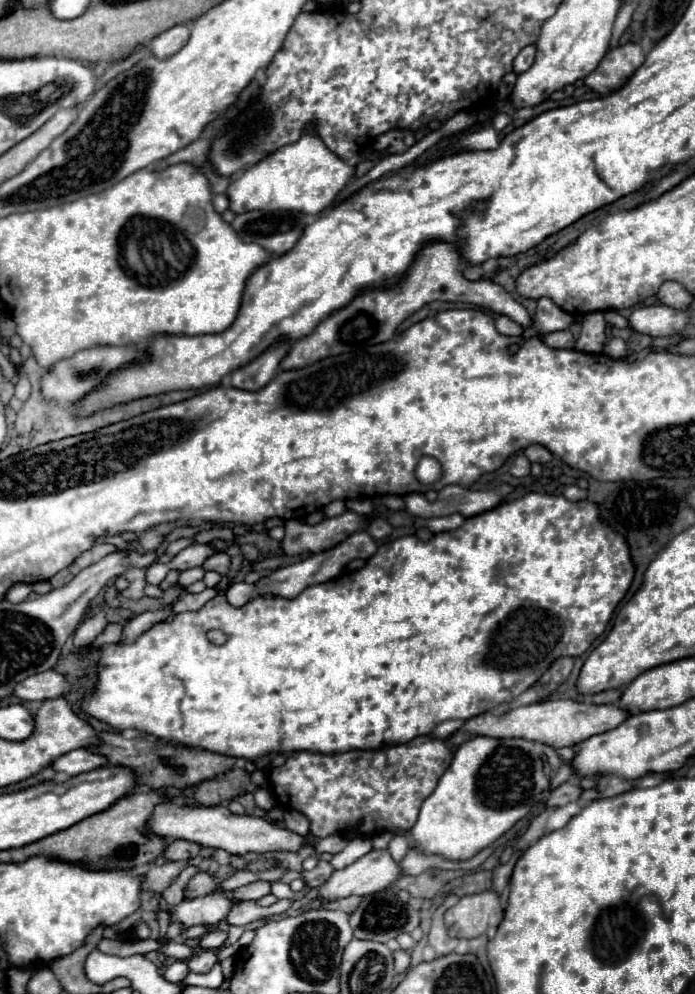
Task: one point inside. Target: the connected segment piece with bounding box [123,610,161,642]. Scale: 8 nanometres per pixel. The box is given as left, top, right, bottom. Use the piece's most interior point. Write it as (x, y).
(141, 623)

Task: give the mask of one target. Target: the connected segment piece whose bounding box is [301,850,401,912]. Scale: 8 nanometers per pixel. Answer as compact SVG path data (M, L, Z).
M371 850L371 852L365 854L363 858L355 860L353 864L349 864L347 868L335 870L335 872L327 878L327 882L319 888L319 896L321 896L321 898L315 898L315 900L311 900L309 904L305 904L305 906L301 908L301 912L309 912L309 910L315 910L315 908L319 910L319 908L323 908L325 902L339 900L339 898L347 898L347 896L353 896L353 894L355 894L355 896L375 894L375 892L379 892L379 890L385 890L395 878L399 878L399 874L401 874L401 868L399 868L397 862L391 860L391 856L389 856L387 850Z

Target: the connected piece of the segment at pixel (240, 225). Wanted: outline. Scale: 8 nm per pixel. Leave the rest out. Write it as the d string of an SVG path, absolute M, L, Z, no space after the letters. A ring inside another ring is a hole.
M243 212L231 222L243 242L263 246L269 254L285 254L299 240L307 226L307 216L301 212Z

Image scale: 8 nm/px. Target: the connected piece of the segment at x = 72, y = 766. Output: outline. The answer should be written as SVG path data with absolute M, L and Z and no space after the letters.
M85 748L71 750L71 752L55 758L53 764L51 764L51 768L55 772L65 772L67 776L91 772L91 770L95 770L99 766L107 766L107 758L105 756L99 756L99 754L91 754Z

